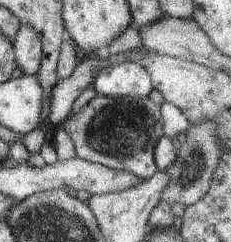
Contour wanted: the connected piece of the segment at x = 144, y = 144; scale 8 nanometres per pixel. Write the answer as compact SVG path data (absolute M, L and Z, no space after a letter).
M97 94L73 119L62 123L74 143L75 153L82 160L114 170L133 173L141 181L158 171L154 147L164 135L160 105L148 97L105 97Z

